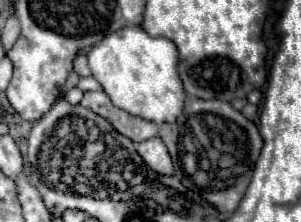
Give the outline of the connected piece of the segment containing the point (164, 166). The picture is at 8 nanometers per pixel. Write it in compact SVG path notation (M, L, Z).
M151 138L151 140L141 142L137 146L137 152L143 158L143 162L149 168L153 168L153 172L165 174L165 176L173 174L173 162L171 162L171 156L161 138Z

